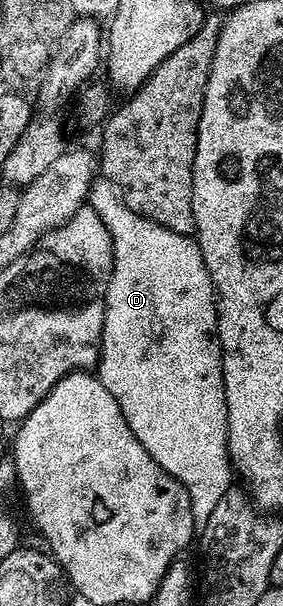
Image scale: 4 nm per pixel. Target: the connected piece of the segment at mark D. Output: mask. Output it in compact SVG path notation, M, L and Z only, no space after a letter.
M96 177L91 181L91 193L89 196L89 205L101 217L101 221L105 221L105 225L111 234L111 244L113 245L113 265L111 266L111 279L107 283L107 296L105 297L105 317L103 318L103 338L99 340L99 361L97 364L97 377L105 385L105 389L109 389L109 393L113 393L113 401L117 401L117 405L121 405L121 413L125 417L125 421L129 425L129 429L133 429L133 437L137 437L137 441L141 441L141 445L145 445L145 449L149 453L149 457L153 457L157 461L157 465L161 465L161 469L165 469L165 473L169 473L179 484L184 487L189 493L189 505L193 509L193 517L196 524L202 525L205 521L209 521L209 513L213 513L213 509L217 506L217 501L221 501L227 496L227 492L232 490L233 483L233 468L231 458L227 455L227 406L225 405L225 381L223 380L223 348L219 346L219 309L217 306L217 296L215 294L215 286L209 277L209 269L205 269L205 261L201 257L201 249L198 242L192 236L182 235L181 233L173 233L173 229L165 229L161 225L157 225L153 221L149 221L145 217L141 217L137 213L133 213L133 209L129 209L120 199L119 192L108 179Z

